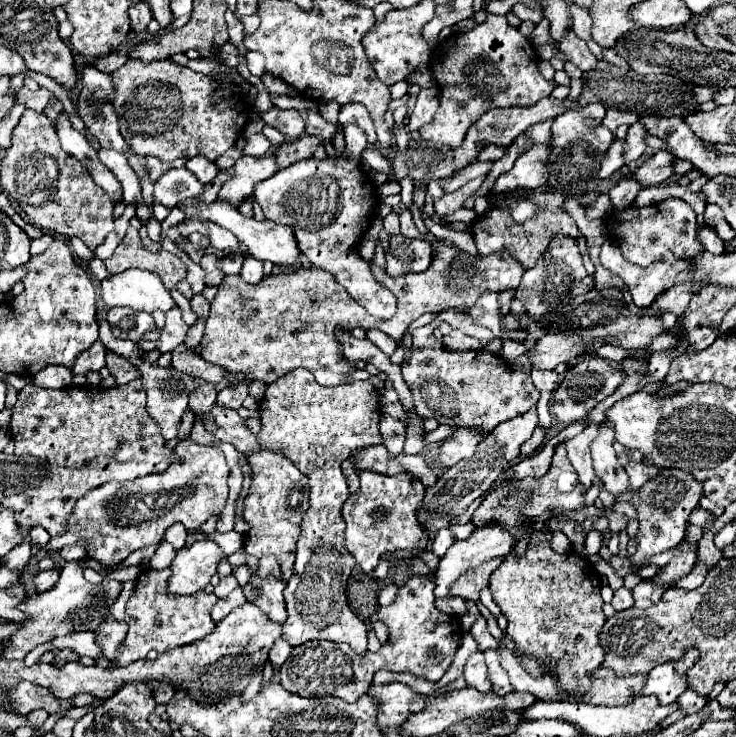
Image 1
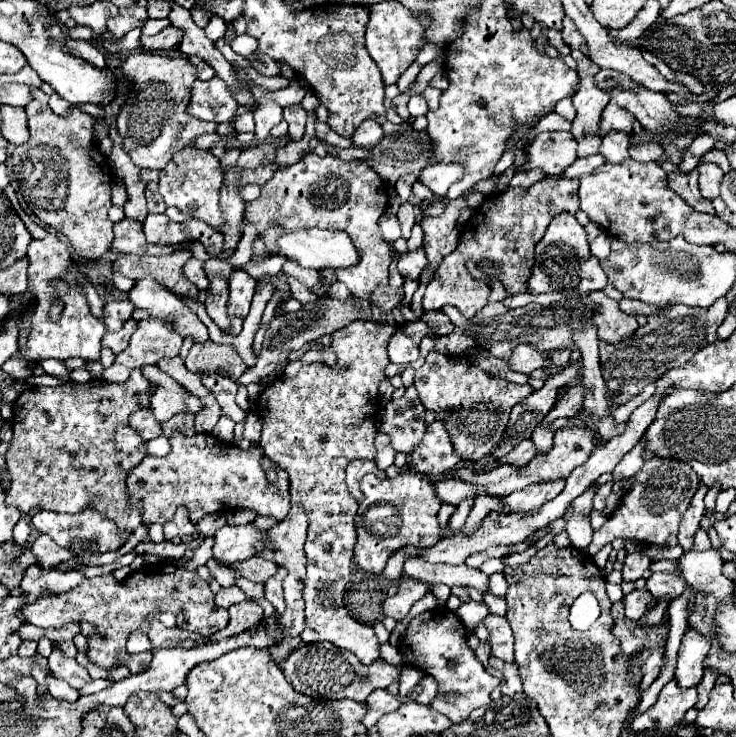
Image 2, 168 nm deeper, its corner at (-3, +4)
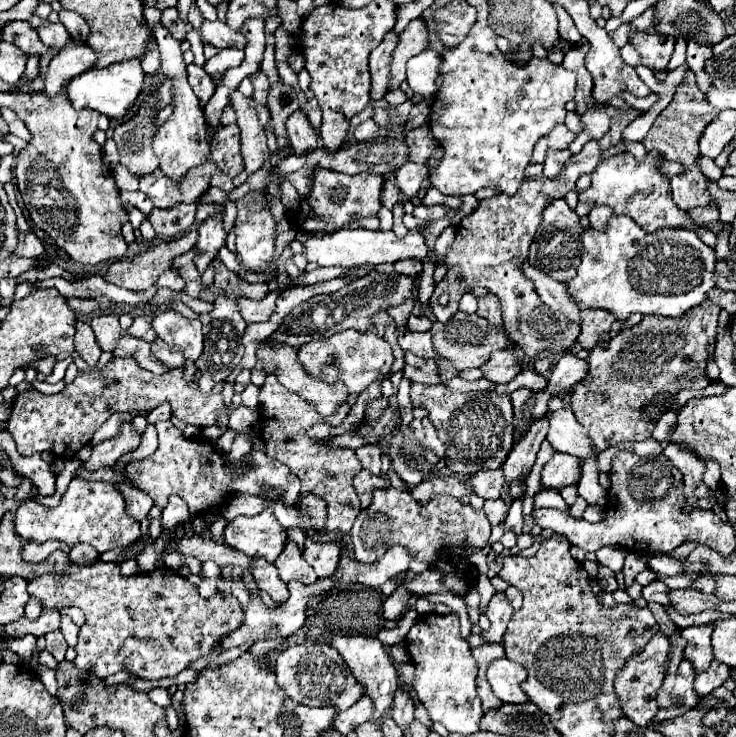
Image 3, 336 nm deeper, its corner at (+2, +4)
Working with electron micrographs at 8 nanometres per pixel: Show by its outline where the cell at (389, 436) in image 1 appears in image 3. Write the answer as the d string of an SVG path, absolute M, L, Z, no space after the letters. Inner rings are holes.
M362 445L354 453L360 459L362 469L368 469L372 475L380 475L380 455L382 455L380 445Z

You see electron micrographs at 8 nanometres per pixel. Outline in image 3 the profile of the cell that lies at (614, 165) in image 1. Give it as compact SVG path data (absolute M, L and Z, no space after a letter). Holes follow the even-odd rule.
M550 149L550 151L548 151L548 157L546 157L546 161L544 161L544 175L548 175L548 177L558 175L558 173L562 171L562 165L564 165L570 157L572 157L572 153L570 153L568 149L564 149L564 151Z

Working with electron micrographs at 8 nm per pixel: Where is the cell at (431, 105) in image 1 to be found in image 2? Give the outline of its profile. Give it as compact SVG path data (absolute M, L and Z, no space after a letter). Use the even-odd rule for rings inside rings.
M413 95L409 99L409 113L413 117L419 117L419 115L425 115L429 109L427 109L427 101L421 97L421 95Z

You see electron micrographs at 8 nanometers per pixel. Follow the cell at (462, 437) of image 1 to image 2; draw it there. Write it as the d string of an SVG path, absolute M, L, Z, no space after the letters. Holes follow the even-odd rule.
M433 421L427 427L423 443L413 451L413 467L429 477L441 477L441 473L453 471L461 457L457 457L451 437L441 421Z

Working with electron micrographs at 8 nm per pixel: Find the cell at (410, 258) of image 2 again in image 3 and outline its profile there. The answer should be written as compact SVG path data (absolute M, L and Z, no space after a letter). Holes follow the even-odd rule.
M404 259L404 261L398 261L398 263L394 265L394 269L396 269L396 273L416 277L416 275L420 275L420 271L422 271L422 263L416 261L416 259Z

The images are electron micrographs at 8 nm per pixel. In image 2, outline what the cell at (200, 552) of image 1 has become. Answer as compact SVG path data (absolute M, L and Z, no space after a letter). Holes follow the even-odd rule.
M251 523L239 527L221 527L215 533L213 559L219 565L233 565L257 553L257 545L265 545L265 531L255 529Z

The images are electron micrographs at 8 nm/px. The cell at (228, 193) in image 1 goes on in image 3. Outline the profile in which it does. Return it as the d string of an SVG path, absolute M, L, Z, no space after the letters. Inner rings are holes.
M206 219L200 225L200 237L196 243L196 269L204 273L212 259L218 255L218 249L226 241L226 231L222 229L222 219Z

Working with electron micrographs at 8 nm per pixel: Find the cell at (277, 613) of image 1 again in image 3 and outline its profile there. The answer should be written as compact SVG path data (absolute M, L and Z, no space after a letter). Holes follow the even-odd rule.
M252 559L252 575L258 589L266 591L274 601L286 601L288 589L286 583L278 577L278 569L264 559Z

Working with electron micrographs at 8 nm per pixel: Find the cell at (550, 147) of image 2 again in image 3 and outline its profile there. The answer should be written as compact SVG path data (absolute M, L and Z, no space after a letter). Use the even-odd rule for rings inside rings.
M556 125L556 129L552 129L548 135L540 137L540 141L534 147L534 155L532 155L532 163L544 163L548 149L568 149L568 145L576 139L576 135L572 131L568 131L568 127Z

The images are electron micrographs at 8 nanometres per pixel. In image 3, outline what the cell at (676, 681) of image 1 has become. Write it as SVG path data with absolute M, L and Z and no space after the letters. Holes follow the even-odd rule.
M712 623L708 625L692 625L680 631L682 637L688 641L684 657L690 659L696 667L696 673L702 673L708 669L710 661L712 661Z

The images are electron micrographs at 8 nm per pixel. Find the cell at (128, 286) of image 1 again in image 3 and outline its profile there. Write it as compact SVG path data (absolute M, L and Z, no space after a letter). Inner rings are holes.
M164 311L154 315L152 327L158 337L164 339L164 343L168 343L170 347L178 347L184 359L194 363L202 355L204 335L202 323L198 319L186 319L176 311Z

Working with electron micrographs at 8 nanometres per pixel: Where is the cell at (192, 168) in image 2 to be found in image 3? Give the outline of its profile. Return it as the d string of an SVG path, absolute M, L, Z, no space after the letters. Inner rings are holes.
M158 21L154 23L154 35L158 41L158 49L160 49L160 67L162 73L172 79L172 105L174 111L168 117L168 121L158 129L156 137L154 137L154 153L160 159L160 169L172 177L178 179L180 175L184 175L188 169L204 163L210 155L210 145L208 145L208 125L204 123L204 113L198 105L198 97L194 95L190 83L188 83L188 73L186 73L186 63L182 59L182 49L180 49L180 41L172 37L172 33Z

